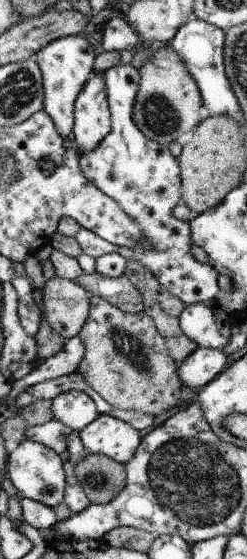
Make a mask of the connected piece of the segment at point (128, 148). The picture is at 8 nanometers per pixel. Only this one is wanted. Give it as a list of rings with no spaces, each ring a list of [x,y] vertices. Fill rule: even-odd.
[[[117,63],[116,67],[110,67],[104,71],[104,87],[107,92],[108,109],[111,112],[112,128],[104,141],[94,150],[81,155],[81,168],[87,179],[91,180],[104,195],[111,196],[124,211],[137,221],[144,231],[146,239],[137,248],[129,250],[125,247],[116,247],[96,234],[81,230],[75,235],[75,240],[82,248],[82,252],[91,258],[99,258],[104,254],[120,254],[126,262],[140,262],[172,295],[175,295],[184,306],[196,302],[207,302],[213,299],[219,291],[217,287],[217,271],[212,265],[201,265],[193,259],[189,253],[191,249],[192,231],[189,220],[177,220],[173,215],[175,205],[179,204],[179,165],[177,159],[173,161],[173,155],[165,145],[159,145],[148,139],[137,128],[135,123],[136,96],[140,90],[140,71],[129,65]]]

